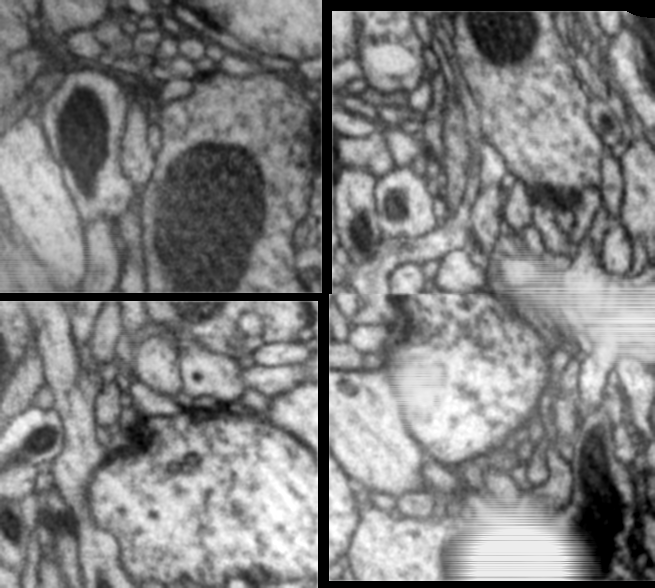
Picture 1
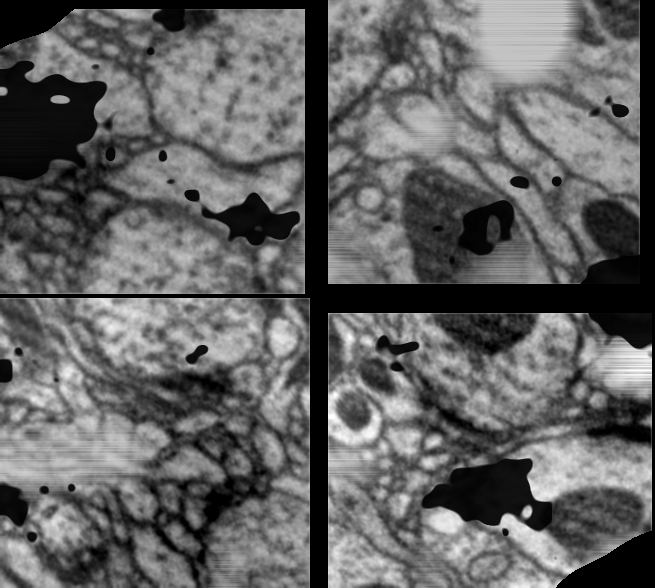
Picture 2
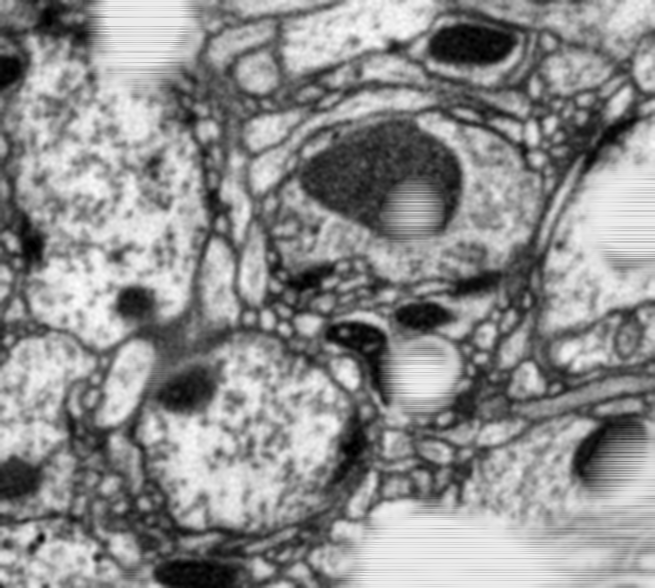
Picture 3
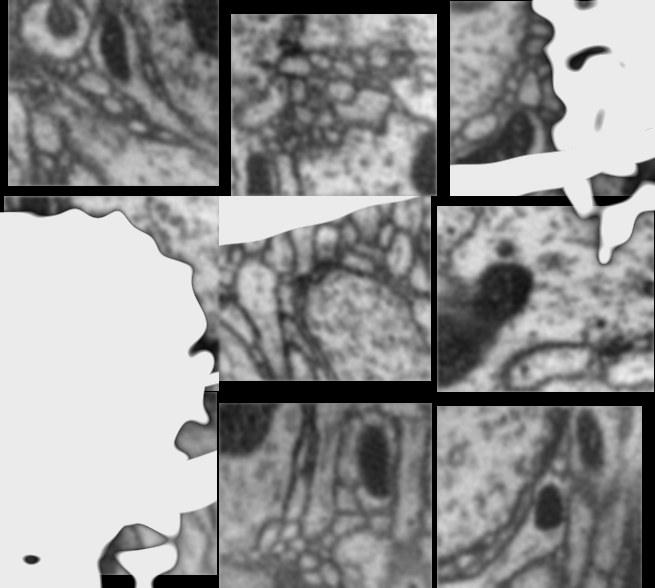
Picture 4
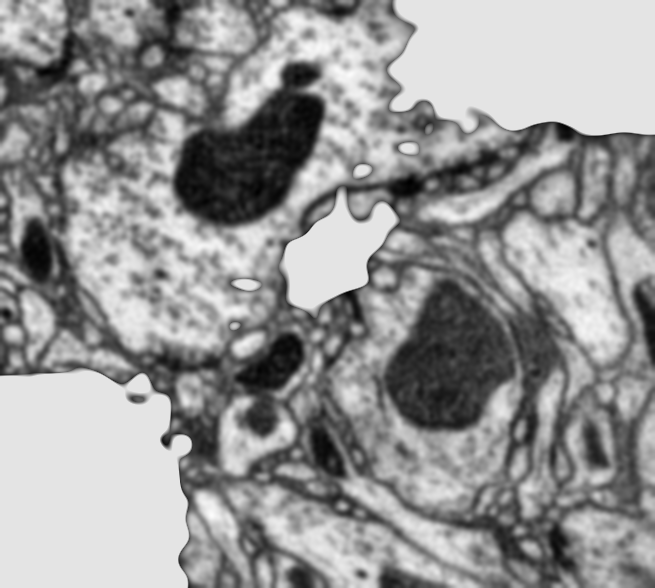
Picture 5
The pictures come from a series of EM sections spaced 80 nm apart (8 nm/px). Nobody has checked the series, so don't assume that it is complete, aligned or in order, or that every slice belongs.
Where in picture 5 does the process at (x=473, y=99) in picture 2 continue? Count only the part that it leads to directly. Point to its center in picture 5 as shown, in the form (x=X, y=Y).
(x=554, y=196)

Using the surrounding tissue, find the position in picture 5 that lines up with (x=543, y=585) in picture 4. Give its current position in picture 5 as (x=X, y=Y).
(x=558, y=200)

